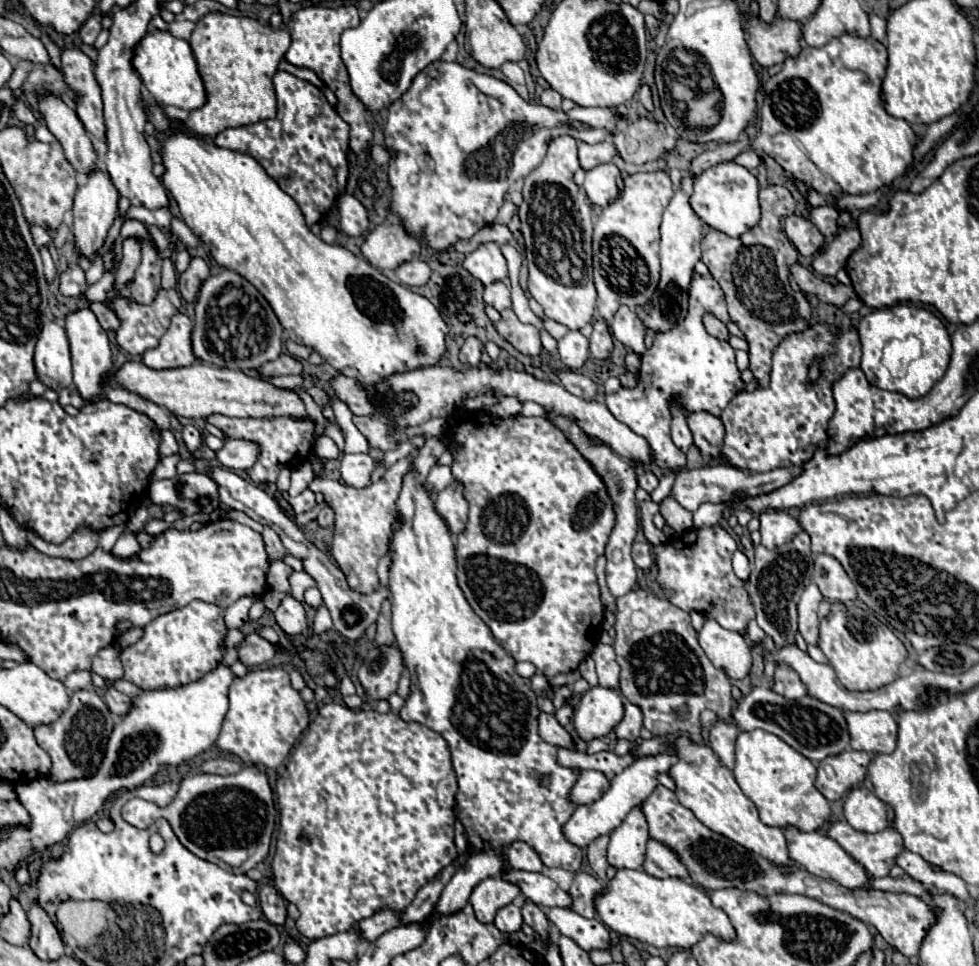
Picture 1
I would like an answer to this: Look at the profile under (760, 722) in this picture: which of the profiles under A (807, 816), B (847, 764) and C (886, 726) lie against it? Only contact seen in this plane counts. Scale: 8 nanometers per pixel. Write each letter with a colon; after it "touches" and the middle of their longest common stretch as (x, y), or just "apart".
A: touches (782, 740)
B: touches (832, 754)
C: touches (846, 728)

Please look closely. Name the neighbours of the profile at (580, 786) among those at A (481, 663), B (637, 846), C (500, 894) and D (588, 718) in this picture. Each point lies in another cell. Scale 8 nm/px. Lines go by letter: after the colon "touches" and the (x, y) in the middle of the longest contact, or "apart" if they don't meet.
A: touches (570, 790)
B: apart
C: apart
D: apart

